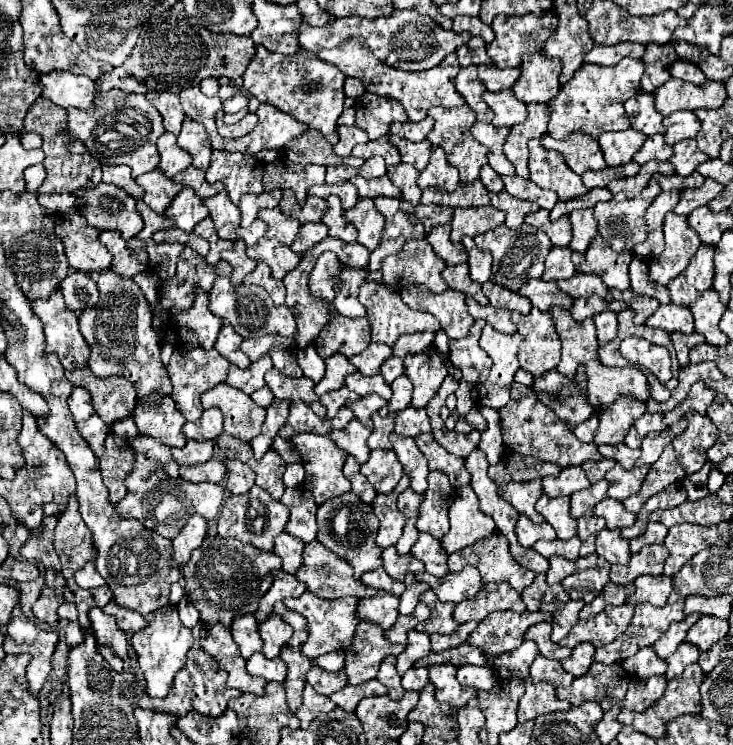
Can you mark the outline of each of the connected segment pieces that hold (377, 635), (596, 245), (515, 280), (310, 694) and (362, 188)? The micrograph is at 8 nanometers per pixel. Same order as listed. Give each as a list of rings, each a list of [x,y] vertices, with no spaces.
[[[367,620],[357,624],[351,646],[345,650],[345,674],[349,684],[363,684],[377,676],[379,664],[387,656],[399,656],[405,650],[403,644],[391,644],[383,636],[381,626]]]
[[[597,234],[585,252],[585,262],[577,266],[577,272],[601,276],[607,288],[629,290],[631,258],[633,256],[629,252],[613,252],[609,244]]]
[[[501,224],[495,230],[479,234],[475,238],[475,244],[479,246],[479,250],[489,250],[493,256],[491,280],[495,284],[501,284],[501,286],[513,290],[513,292],[517,292],[525,284],[525,280],[543,276],[543,270],[545,270],[543,262],[551,250],[551,242],[549,242],[547,234],[533,226],[527,226],[527,224],[523,224],[519,230],[511,230],[505,224]]]
[[[305,684],[305,690],[303,690],[303,706],[295,712],[297,718],[301,720],[301,728],[309,728],[313,718],[317,718],[317,714],[323,714],[323,712],[331,712],[335,710],[335,704],[327,698],[327,696],[321,696],[317,694],[309,684]]]
[[[363,176],[351,178],[351,182],[357,186],[361,198],[377,198],[377,196],[389,196],[389,198],[401,198],[401,190],[389,182],[387,176],[379,176],[373,180],[365,180]]]

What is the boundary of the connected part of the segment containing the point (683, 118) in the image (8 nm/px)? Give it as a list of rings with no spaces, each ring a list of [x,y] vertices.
[[[673,112],[671,116],[667,116],[663,120],[663,126],[667,130],[665,132],[665,142],[669,146],[675,146],[681,140],[695,138],[699,128],[701,128],[701,122],[693,112]]]

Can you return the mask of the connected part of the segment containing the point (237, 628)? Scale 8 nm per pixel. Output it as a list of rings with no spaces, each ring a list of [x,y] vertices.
[[[239,616],[233,620],[233,626],[231,626],[231,634],[233,634],[233,640],[237,642],[239,646],[239,652],[241,656],[247,660],[251,654],[255,652],[261,652],[263,648],[263,642],[261,642],[261,636],[259,636],[259,628],[257,628],[257,620],[255,616]]]

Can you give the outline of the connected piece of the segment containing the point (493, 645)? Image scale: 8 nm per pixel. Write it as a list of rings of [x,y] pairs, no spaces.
[[[509,610],[493,612],[479,622],[477,630],[469,634],[467,642],[471,646],[485,650],[485,660],[491,666],[499,654],[511,652],[521,646],[529,626],[545,620],[549,622],[547,612],[523,612],[523,614],[509,612]]]

